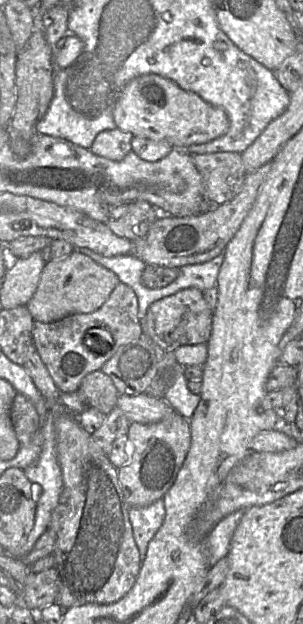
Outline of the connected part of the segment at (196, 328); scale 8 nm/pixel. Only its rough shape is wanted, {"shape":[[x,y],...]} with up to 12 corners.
{"shape":[[202,290],[150,305],[145,333],[174,354],[208,342],[213,313]]}

